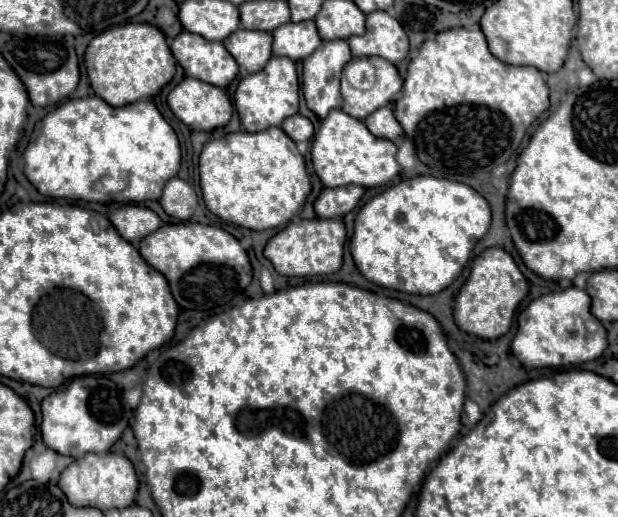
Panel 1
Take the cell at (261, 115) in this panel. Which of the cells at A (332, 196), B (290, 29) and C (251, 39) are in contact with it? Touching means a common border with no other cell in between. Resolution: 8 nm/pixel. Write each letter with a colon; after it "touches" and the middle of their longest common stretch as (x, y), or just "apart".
A: apart
B: touches (285, 57)
C: touches (260, 69)

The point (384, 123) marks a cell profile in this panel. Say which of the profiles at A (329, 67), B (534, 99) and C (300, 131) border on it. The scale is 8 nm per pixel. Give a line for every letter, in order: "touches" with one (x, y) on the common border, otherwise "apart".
A: apart
B: touches (396, 119)
C: apart

